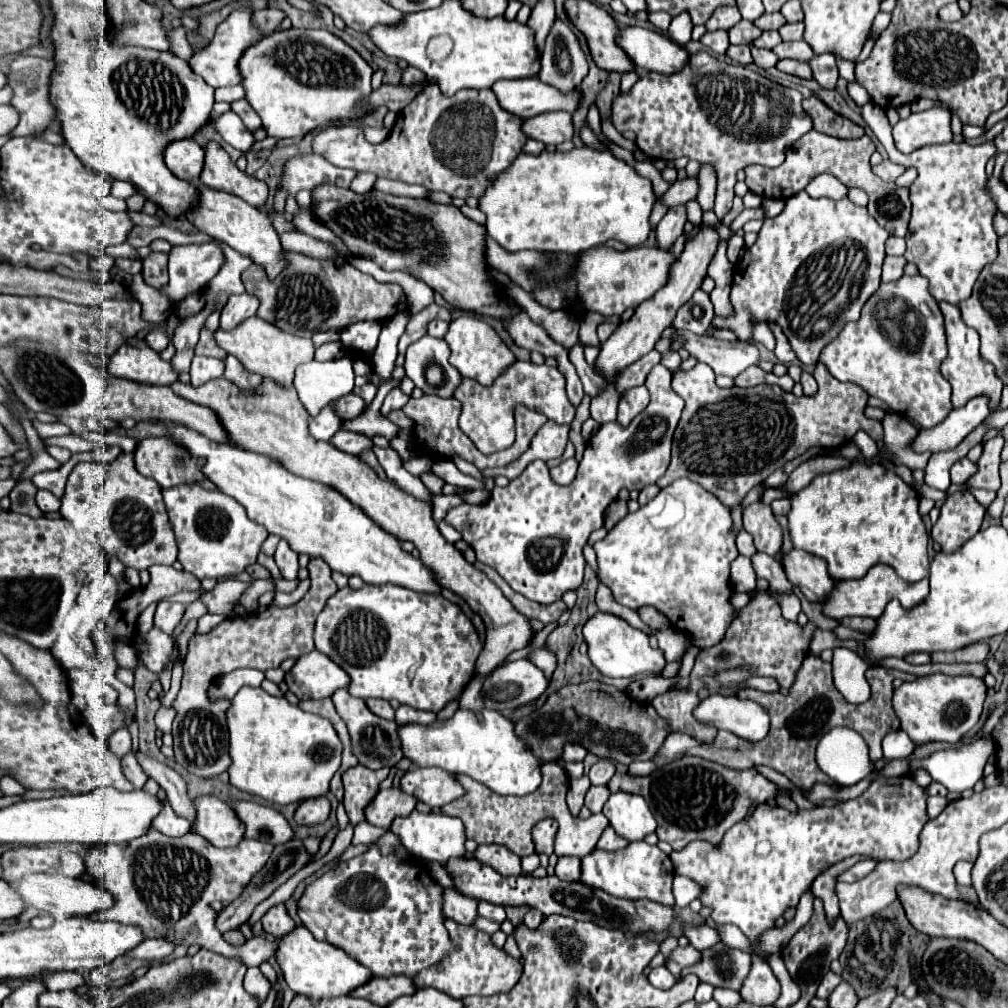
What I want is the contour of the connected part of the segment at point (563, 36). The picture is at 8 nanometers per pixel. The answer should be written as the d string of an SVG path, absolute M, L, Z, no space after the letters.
M555 18L543 46L539 78L563 92L579 86L587 74L587 58L575 36L575 26L565 18Z

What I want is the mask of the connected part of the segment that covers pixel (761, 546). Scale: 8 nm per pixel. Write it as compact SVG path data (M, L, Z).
M755 502L743 508L743 528L753 534L755 548L769 556L777 556L783 544L783 530L769 506Z

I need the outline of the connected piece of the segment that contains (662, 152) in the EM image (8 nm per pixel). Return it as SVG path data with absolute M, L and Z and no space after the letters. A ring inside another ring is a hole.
M699 52L691 56L691 64L683 68L683 72L675 72L671 76L663 76L657 72L643 74L627 96L619 94L615 98L613 118L617 132L635 132L635 142L639 150L643 150L649 158L663 158L667 162L673 162L685 156L689 160L697 160L699 164L711 164L717 174L714 212L719 220L723 220L723 216L731 210L733 186L737 182L735 174L741 168L747 168L749 164L761 164L769 168L783 164L787 148L813 128L811 116L803 110L801 102L803 96L799 90L785 88L745 66L731 66L727 62L719 62L707 52ZM755 96L765 96L763 104L759 104Z

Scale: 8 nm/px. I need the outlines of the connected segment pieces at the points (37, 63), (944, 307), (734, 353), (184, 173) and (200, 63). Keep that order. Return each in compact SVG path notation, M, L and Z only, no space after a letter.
M21 56L11 62L11 72L9 72L9 84L15 92L11 104L19 112L19 124L13 130L13 136L31 136L33 132L43 132L51 122L57 120L57 110L51 102L51 78L55 72L55 60L53 58L33 58L33 56Z
M939 302L939 308L945 318L945 334L947 334L947 346L949 346L949 354L941 364L941 374L953 386L953 406L959 408L959 406L965 406L975 396L987 396L989 400L997 402L997 408L999 408L1003 382L999 380L999 376L995 376L995 366L981 356L979 334L963 322L957 306L947 304L947 302Z
M673 328L671 342L683 340L683 346L697 362L705 362L713 368L715 376L729 376L737 378L743 370L749 366L757 364L759 352L755 344L749 342L725 342L725 340L715 340L711 336L697 336L693 332Z
M191 138L171 142L165 152L165 164L167 168L177 176L191 184L199 182L201 170L203 170L203 158L205 150Z
M233 12L215 32L215 38L211 44L201 50L199 54L193 54L189 60L191 70L201 76L209 86L219 88L219 86L235 86L239 84L239 70L237 70L237 60L247 48L247 44L255 44L255 40L261 40L263 34L251 24L251 12Z

